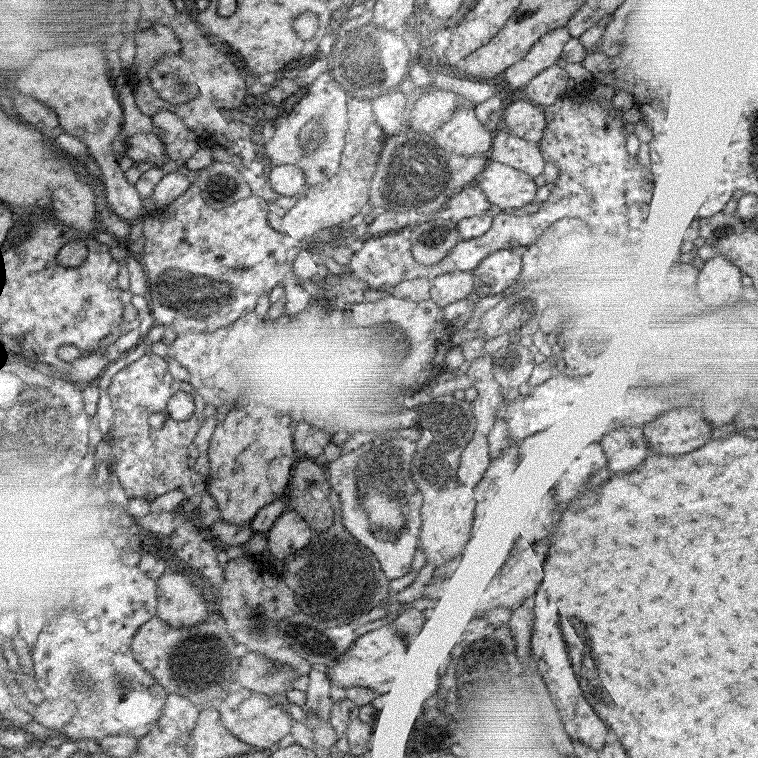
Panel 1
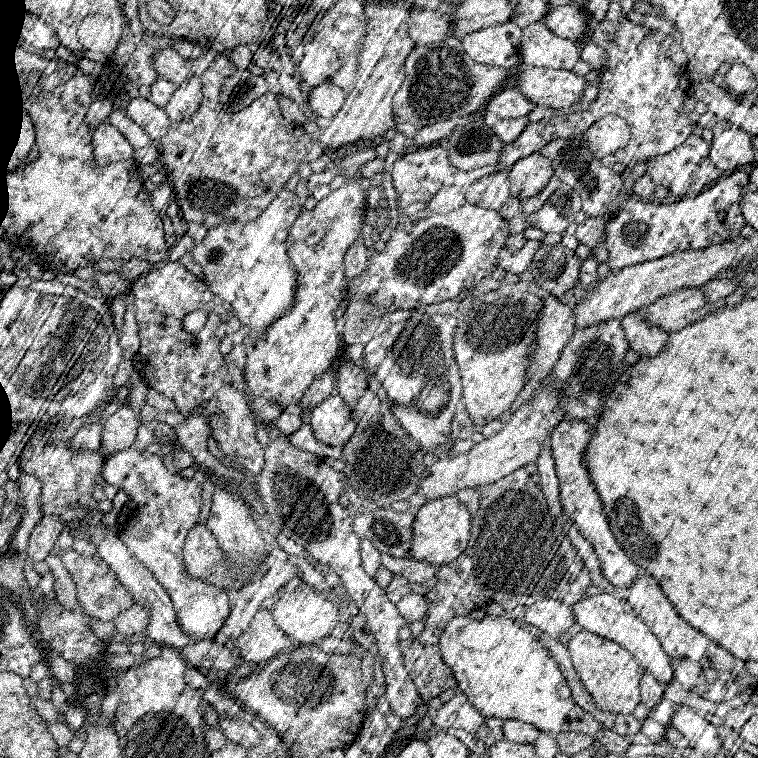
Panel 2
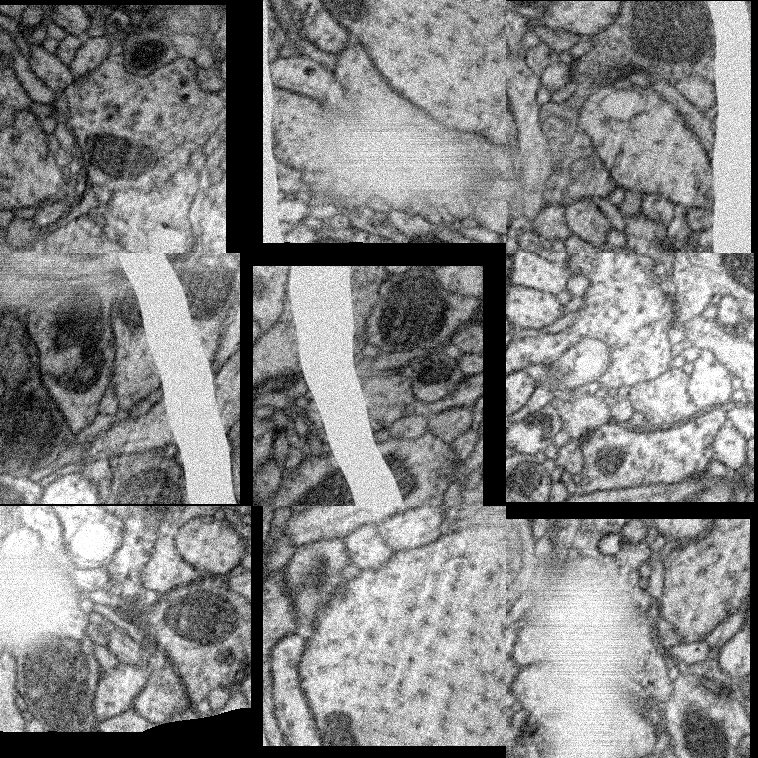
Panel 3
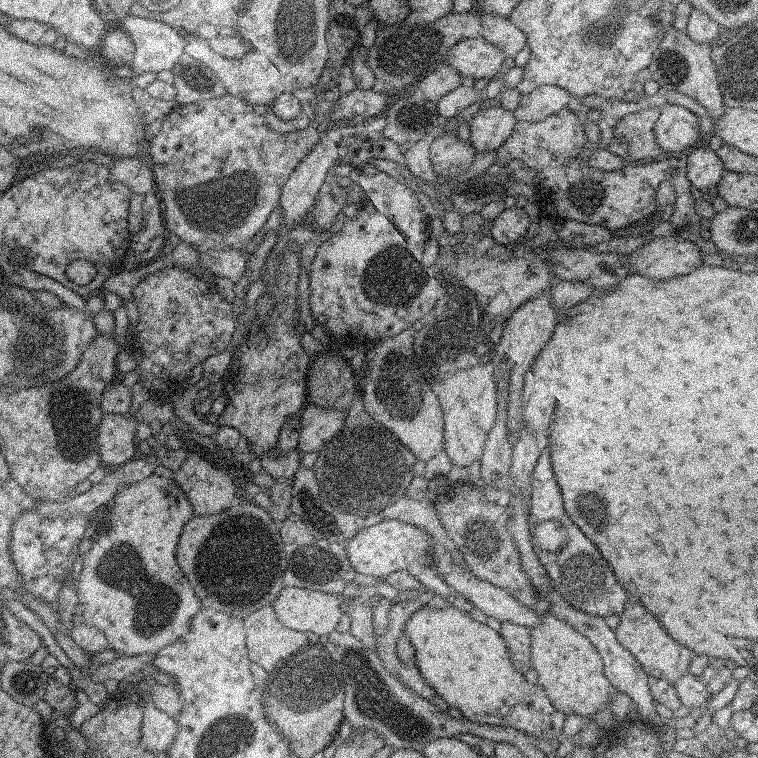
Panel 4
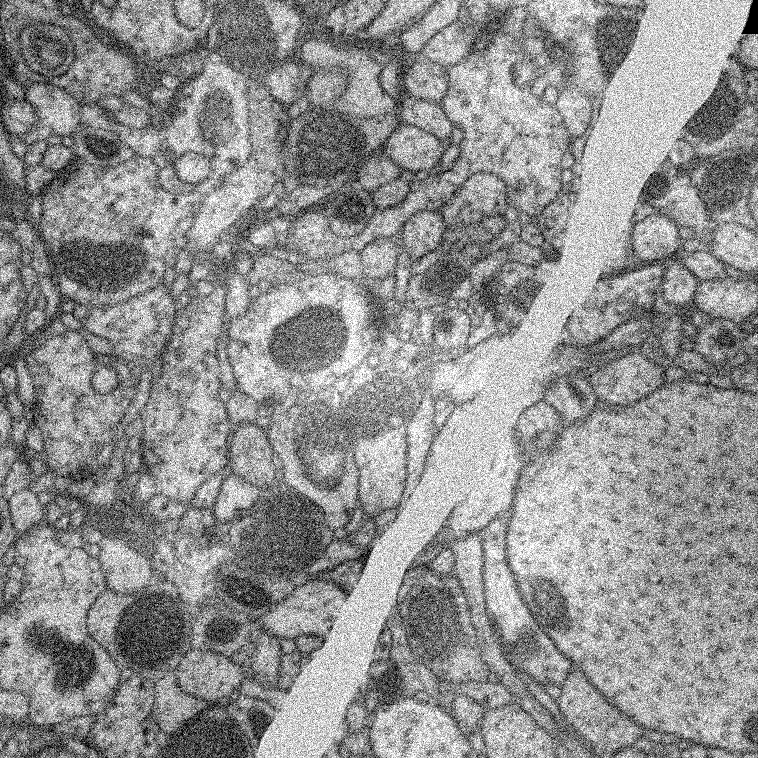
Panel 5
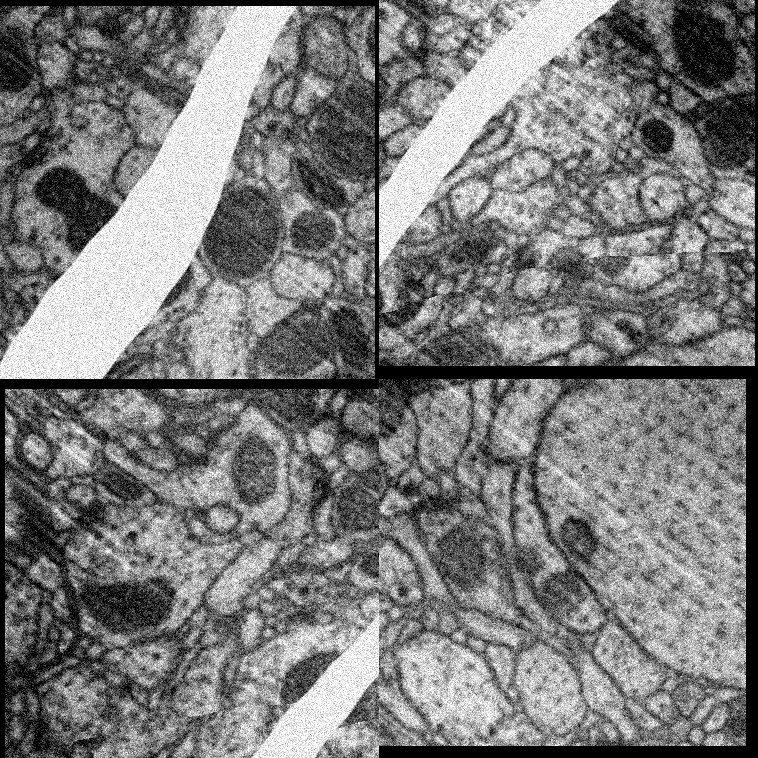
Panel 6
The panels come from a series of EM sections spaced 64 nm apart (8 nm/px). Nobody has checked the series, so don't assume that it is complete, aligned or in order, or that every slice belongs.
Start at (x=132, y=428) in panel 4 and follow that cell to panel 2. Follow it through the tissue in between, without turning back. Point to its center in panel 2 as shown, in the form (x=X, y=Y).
(x=120, y=432)

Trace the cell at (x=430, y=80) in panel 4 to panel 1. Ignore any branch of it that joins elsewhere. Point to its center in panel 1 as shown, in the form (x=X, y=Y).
(x=470, y=201)

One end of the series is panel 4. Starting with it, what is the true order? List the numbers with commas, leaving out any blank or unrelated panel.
4, 6, 5, 1, 3, 2

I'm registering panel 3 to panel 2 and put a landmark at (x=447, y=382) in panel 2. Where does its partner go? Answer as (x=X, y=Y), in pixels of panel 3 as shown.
(x=102, y=355)

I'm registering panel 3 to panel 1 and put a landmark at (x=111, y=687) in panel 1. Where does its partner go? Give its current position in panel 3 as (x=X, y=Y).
(x=67, y=519)

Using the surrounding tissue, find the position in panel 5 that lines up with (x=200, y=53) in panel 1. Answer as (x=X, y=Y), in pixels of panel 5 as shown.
(x=89, y=49)

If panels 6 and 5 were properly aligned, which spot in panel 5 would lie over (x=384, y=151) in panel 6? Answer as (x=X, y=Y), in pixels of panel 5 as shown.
(x=371, y=205)

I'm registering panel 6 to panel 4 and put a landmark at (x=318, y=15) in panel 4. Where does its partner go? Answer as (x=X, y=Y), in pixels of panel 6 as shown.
(x=279, y=463)

